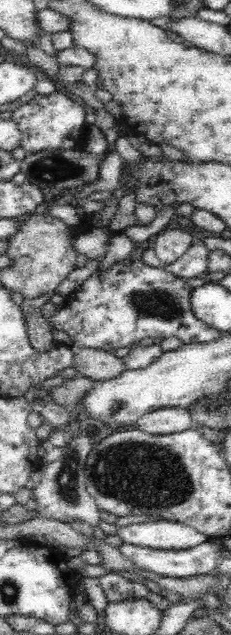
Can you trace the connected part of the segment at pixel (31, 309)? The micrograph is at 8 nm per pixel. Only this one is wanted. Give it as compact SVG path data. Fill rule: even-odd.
M47 293L36 299L25 299L21 304L30 343L38 352L50 350L56 344L53 341L54 329L41 311L44 304L50 303L51 296L52 293Z

